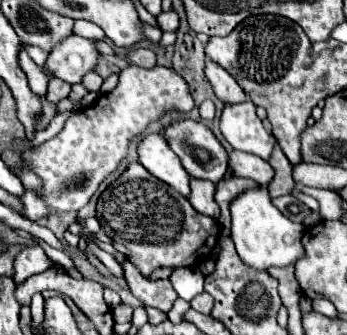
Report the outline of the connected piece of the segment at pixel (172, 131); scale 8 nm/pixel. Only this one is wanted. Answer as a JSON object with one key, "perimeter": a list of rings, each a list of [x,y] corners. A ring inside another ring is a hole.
{"perimeter":[[[180,120],[180,122],[170,124],[164,130],[164,136],[168,138],[170,148],[174,148],[174,152],[182,160],[182,166],[186,168],[186,172],[192,178],[210,180],[214,184],[218,184],[224,178],[224,174],[228,170],[228,152],[224,150],[224,146],[218,142],[218,138],[204,124],[194,122],[194,120]]]}

